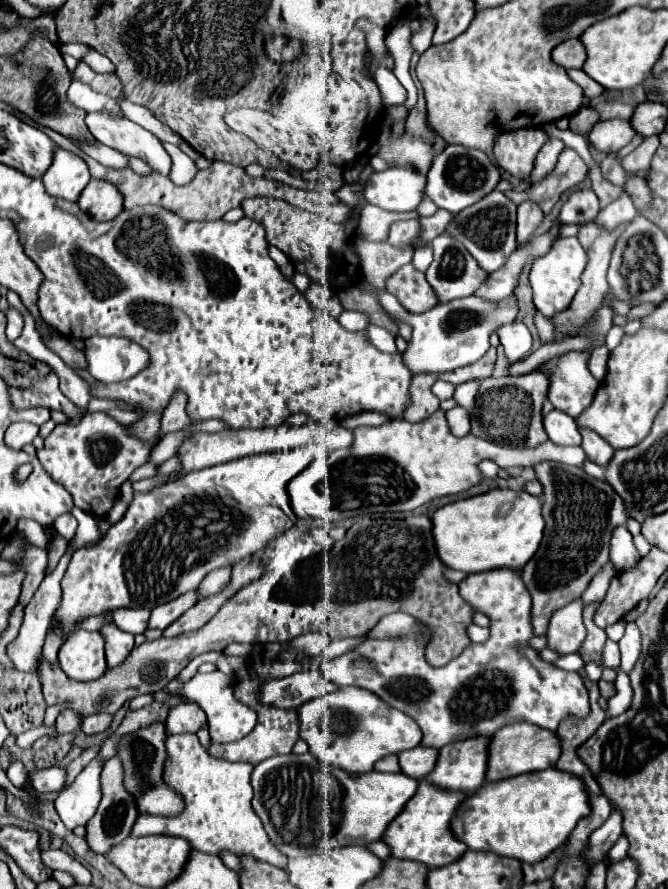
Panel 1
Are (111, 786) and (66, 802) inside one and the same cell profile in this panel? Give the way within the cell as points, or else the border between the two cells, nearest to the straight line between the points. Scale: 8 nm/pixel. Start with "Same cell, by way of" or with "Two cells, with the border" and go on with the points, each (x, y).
Two cells, with the border (85, 826), (96, 813), (102, 797), (100, 784), (100, 774), (103, 768), (102, 762)

